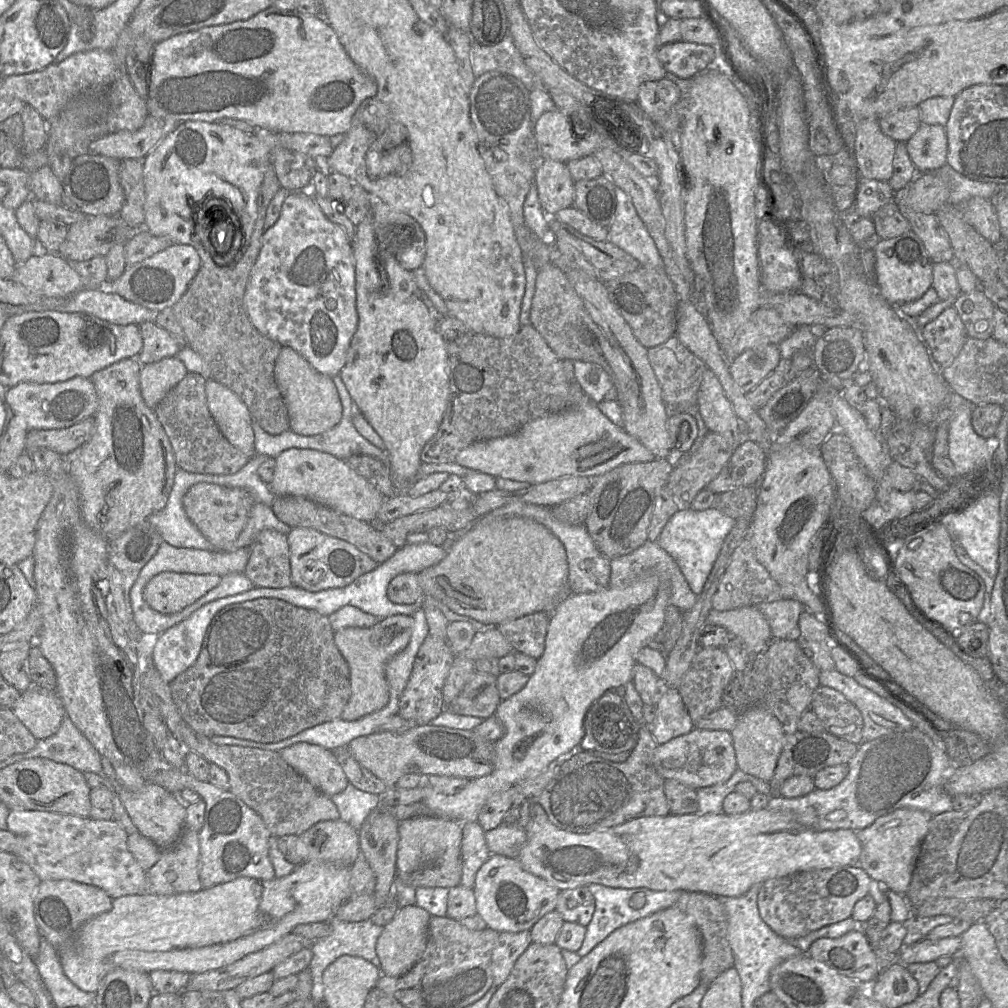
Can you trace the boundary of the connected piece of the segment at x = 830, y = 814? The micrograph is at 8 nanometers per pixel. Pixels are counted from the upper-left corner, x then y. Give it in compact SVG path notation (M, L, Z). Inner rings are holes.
M913 727L904 732L891 733L861 743L855 756L847 764L849 767L848 774L837 786L828 790L815 789L805 796L791 799L784 798L779 794L773 795L770 783L737 769L728 781L696 790L698 799L698 811L696 814L723 813L725 797L734 792L736 785L741 782L752 783L759 793L770 797L767 809L789 815L800 826L817 832L839 829L849 829L858 832L873 824L878 818L898 809L921 810L928 812L931 816L952 811L953 797L945 792L943 784L947 774L953 768L953 763L942 748L938 748L927 735L917 728Z

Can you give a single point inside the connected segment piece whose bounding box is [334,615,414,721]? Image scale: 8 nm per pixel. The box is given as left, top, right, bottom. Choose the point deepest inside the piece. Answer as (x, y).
(367, 651)

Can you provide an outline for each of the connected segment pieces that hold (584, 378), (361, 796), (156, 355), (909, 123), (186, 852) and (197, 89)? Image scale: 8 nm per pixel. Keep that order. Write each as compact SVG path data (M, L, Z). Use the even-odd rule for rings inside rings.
M573 361L574 376L585 394L594 402L604 401L606 393L614 386L610 375L598 364Z
M352 784L330 797L339 812L339 819L359 831L367 816L379 805L379 795L363 792Z
M154 321L144 322L139 325L143 346L136 357L142 364L150 364L168 357L176 357L181 346L172 336Z
M911 107L891 112L879 118L881 131L896 142L906 143L922 125L919 108Z
M184 827L173 845L161 849L160 858L145 876L147 894L173 895L203 888L199 879L199 831Z
M274 6L267 8L244 21L204 27L196 31L172 36L153 47L149 64L149 83L146 107L150 116L172 121L203 121L214 123L221 119L245 121L258 131L273 133L310 133L330 137L345 134L351 126L352 117L359 105L367 98L376 96L377 83L362 71L349 57L334 29L322 16L299 13L296 10L281 10Z

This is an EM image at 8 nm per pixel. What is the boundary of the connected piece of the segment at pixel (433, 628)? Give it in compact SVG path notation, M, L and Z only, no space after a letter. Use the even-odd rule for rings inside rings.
M422 604L421 609L425 614L428 633L418 650L411 675L400 696L397 714L404 719L413 720L418 725L426 725L445 709L443 687L456 655L448 645L446 630L449 621L443 613L436 607Z

